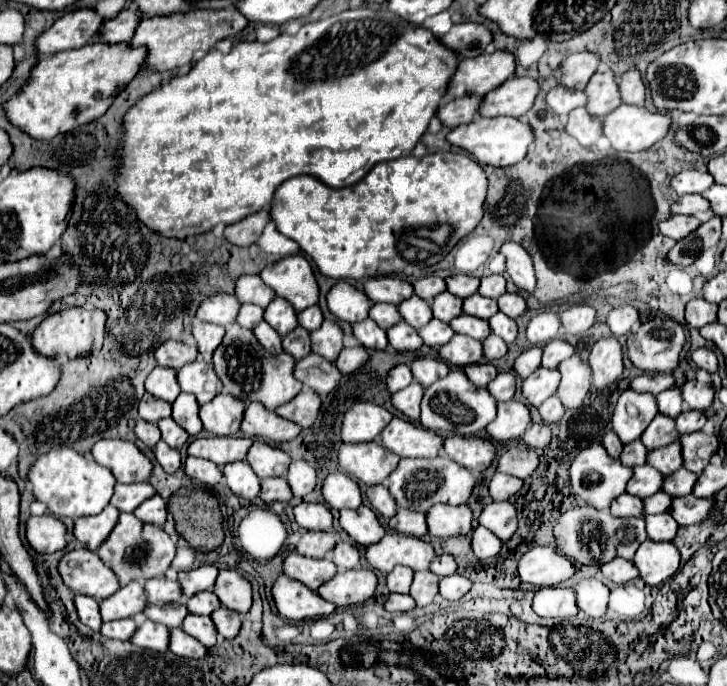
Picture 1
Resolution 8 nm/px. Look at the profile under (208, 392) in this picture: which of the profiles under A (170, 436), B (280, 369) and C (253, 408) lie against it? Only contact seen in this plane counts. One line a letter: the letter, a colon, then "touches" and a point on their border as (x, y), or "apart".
A: apart
B: touches (215, 372)
C: apart

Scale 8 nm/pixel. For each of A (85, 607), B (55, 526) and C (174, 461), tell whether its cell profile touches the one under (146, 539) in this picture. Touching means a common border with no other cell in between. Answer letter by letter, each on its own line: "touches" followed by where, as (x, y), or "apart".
A: apart
B: apart
C: apart

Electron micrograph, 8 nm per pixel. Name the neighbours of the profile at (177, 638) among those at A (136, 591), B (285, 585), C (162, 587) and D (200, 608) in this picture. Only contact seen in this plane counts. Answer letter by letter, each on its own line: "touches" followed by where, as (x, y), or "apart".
A: apart
B: apart
C: apart
D: apart

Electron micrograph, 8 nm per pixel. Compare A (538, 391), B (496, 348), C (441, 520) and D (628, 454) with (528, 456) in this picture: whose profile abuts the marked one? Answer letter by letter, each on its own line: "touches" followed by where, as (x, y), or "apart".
A: apart
B: apart
C: apart
D: apart

